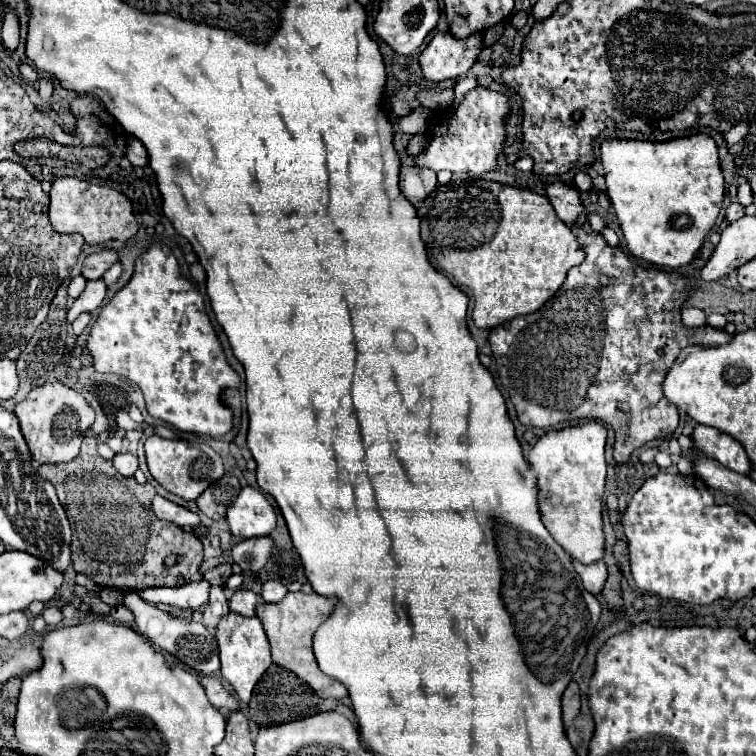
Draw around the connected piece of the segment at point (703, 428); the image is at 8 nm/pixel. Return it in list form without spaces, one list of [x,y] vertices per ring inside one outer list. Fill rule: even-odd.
[[[697,425],[693,435],[693,447],[701,451],[705,457],[717,459],[723,467],[735,471],[735,473],[749,473],[751,461],[745,453],[745,449],[727,433],[707,427],[707,425]]]

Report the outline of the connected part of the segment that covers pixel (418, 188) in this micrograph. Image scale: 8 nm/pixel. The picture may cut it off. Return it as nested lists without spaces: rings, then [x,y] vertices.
[[[403,167],[399,187],[413,205],[419,205],[437,187],[437,175],[425,167]]]

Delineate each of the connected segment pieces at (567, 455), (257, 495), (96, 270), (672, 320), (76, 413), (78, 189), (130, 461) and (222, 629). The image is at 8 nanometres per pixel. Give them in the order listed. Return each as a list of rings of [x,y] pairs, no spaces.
[[[589,421],[561,431],[547,431],[529,451],[527,461],[537,471],[537,501],[541,521],[553,539],[577,561],[591,565],[603,557],[601,497],[605,493],[605,437],[601,423]]]
[[[243,487],[239,497],[235,499],[235,503],[227,509],[227,523],[235,537],[243,537],[243,539],[263,537],[275,529],[275,511],[261,491],[253,489],[253,487]]]
[[[103,249],[103,251],[99,251],[99,253],[91,253],[91,255],[87,255],[81,273],[83,273],[85,279],[99,279],[99,277],[103,277],[103,273],[105,273],[117,259],[119,259],[119,255],[117,255],[117,251],[113,251],[113,249]]]
[[[577,229],[577,239],[587,253],[579,267],[567,273],[559,293],[555,293],[533,315],[517,317],[501,327],[495,327],[489,335],[493,357],[503,357],[503,381],[517,417],[527,427],[553,427],[557,421],[591,417],[609,423],[615,429],[615,453],[619,463],[625,463],[629,455],[651,439],[671,435],[677,421],[677,407],[663,395],[663,381],[673,367],[681,349],[689,345],[723,345],[733,339],[723,329],[697,327],[689,329],[681,325],[681,307],[687,301],[689,277],[681,273],[667,273],[657,269],[643,269],[633,263],[619,247],[609,247],[601,233],[587,233]]]
[[[55,381],[33,389],[25,401],[17,403],[15,415],[19,419],[21,433],[31,451],[31,459],[37,463],[63,463],[73,461],[79,455],[79,445],[85,431],[91,427],[95,413],[81,393]]]
[[[59,177],[53,181],[49,197],[49,219],[57,233],[81,233],[85,243],[91,245],[99,245],[111,239],[127,241],[137,233],[131,201],[111,187],[93,185],[77,177]]]
[[[117,453],[115,459],[113,459],[113,465],[125,477],[131,477],[137,471],[137,467],[139,467],[137,465],[137,457],[131,455],[131,453]]]
[[[231,611],[227,617],[223,617],[219,621],[217,631],[215,631],[215,639],[217,639],[217,645],[219,645],[219,659],[221,659],[221,675],[223,675],[223,679],[227,679],[233,685],[235,693],[239,695],[239,699],[243,703],[249,703],[255,683],[261,679],[261,675],[271,665],[269,643],[267,643],[261,621],[257,617],[247,619],[243,615]]]

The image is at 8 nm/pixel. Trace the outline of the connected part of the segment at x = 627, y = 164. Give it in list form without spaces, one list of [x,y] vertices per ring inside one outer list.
[[[707,133],[671,141],[635,141],[635,139],[605,139],[601,143],[601,163],[605,169],[607,193],[617,213],[619,227],[627,241],[631,255],[659,265],[659,267],[683,267],[699,251],[705,235],[711,231],[725,195],[723,171],[719,167],[717,145]]]

